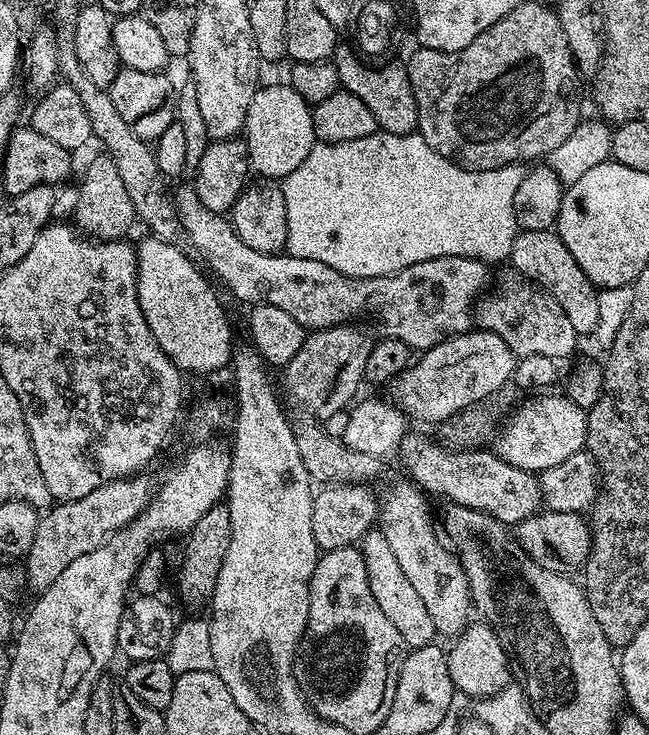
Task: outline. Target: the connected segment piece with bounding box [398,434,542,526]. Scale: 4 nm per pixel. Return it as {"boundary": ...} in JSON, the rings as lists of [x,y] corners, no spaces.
{"boundary":[[[405,434],[401,438],[398,457],[404,463],[405,470],[413,476],[409,477],[425,493],[433,497],[445,496],[445,501],[484,512],[506,526],[518,526],[541,511],[540,482],[533,473],[510,466],[510,462],[492,450],[449,450],[447,447],[439,448],[424,436],[412,435]]]}

